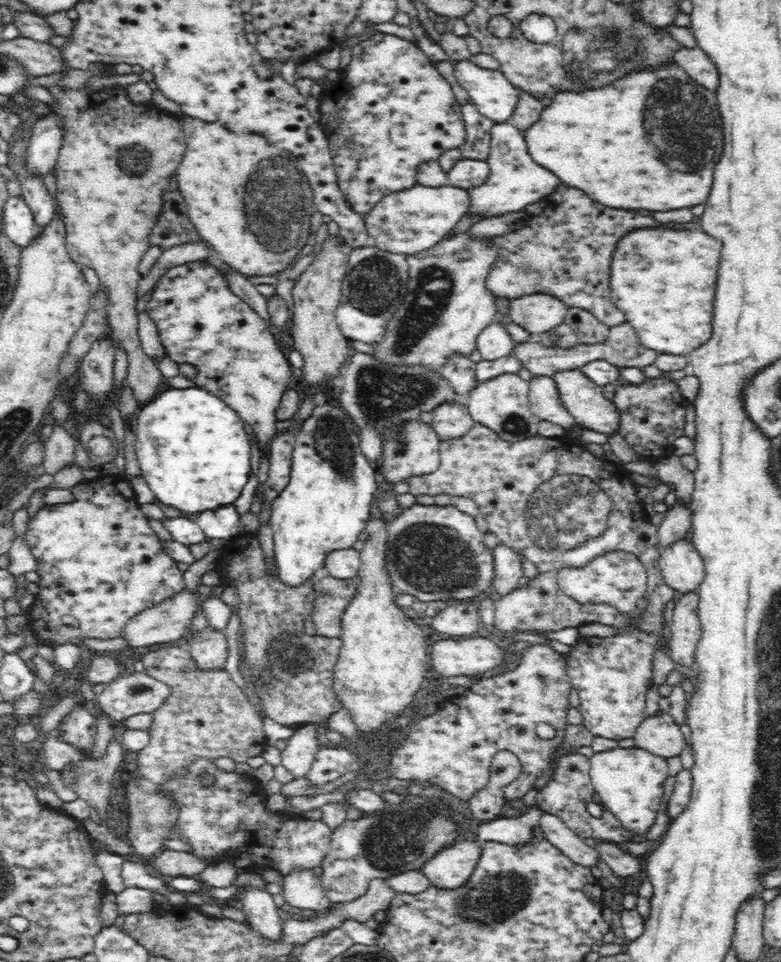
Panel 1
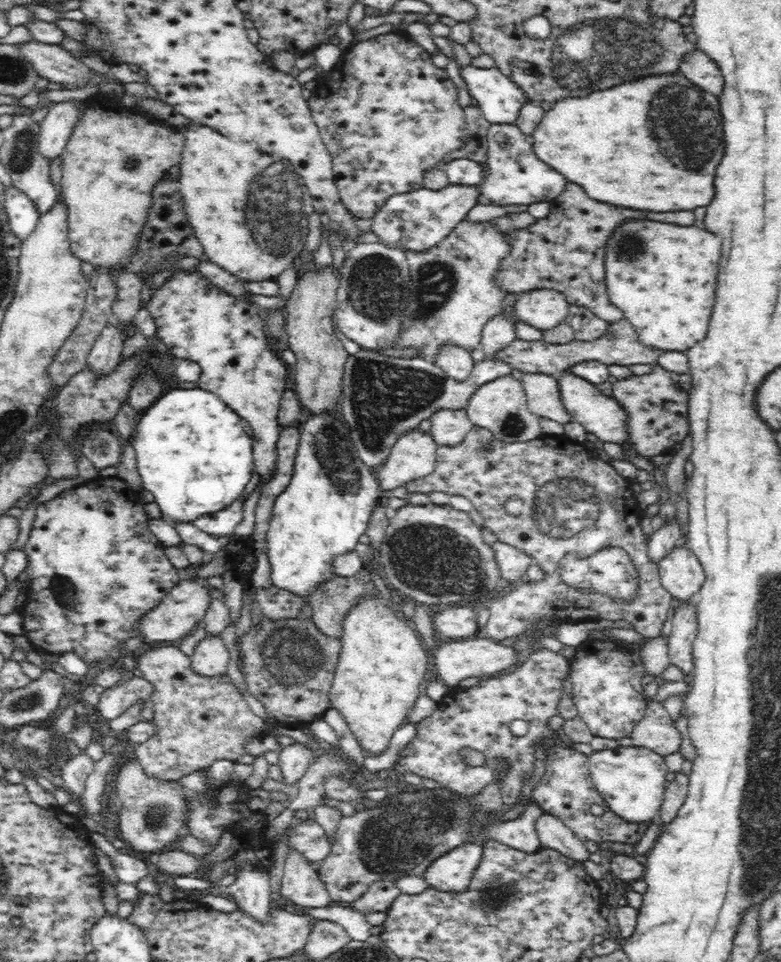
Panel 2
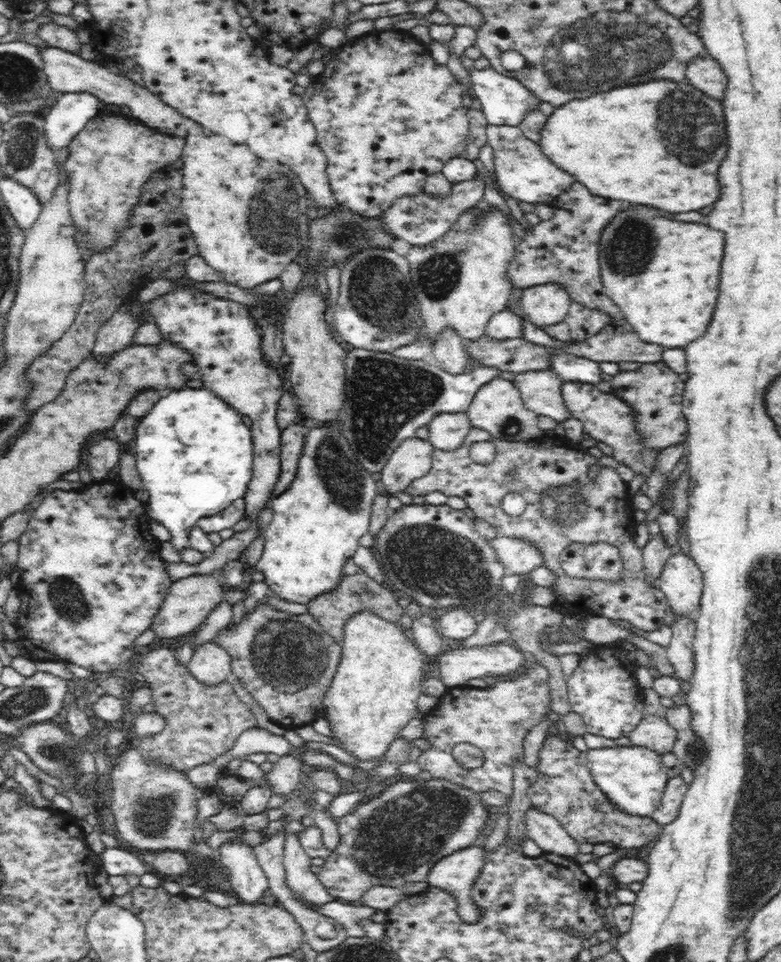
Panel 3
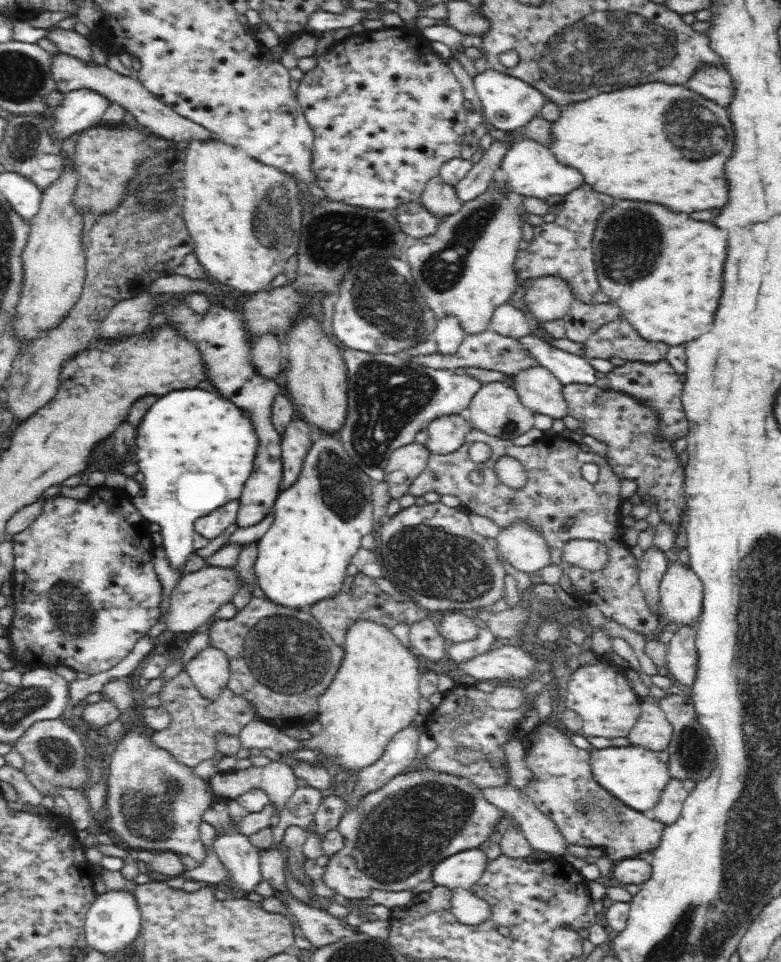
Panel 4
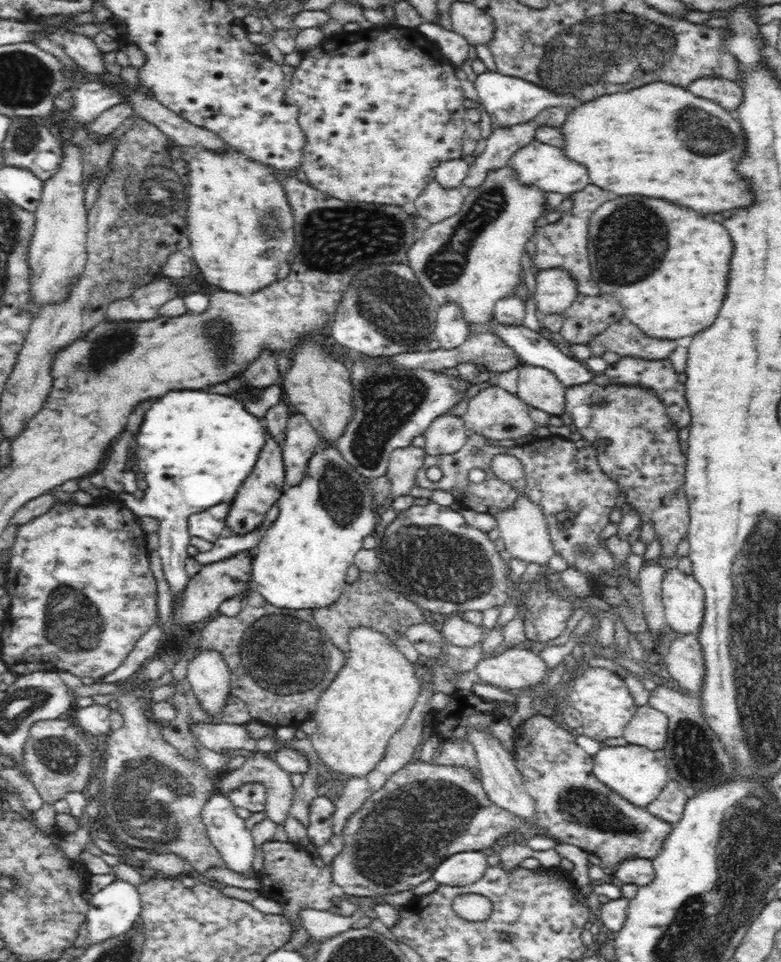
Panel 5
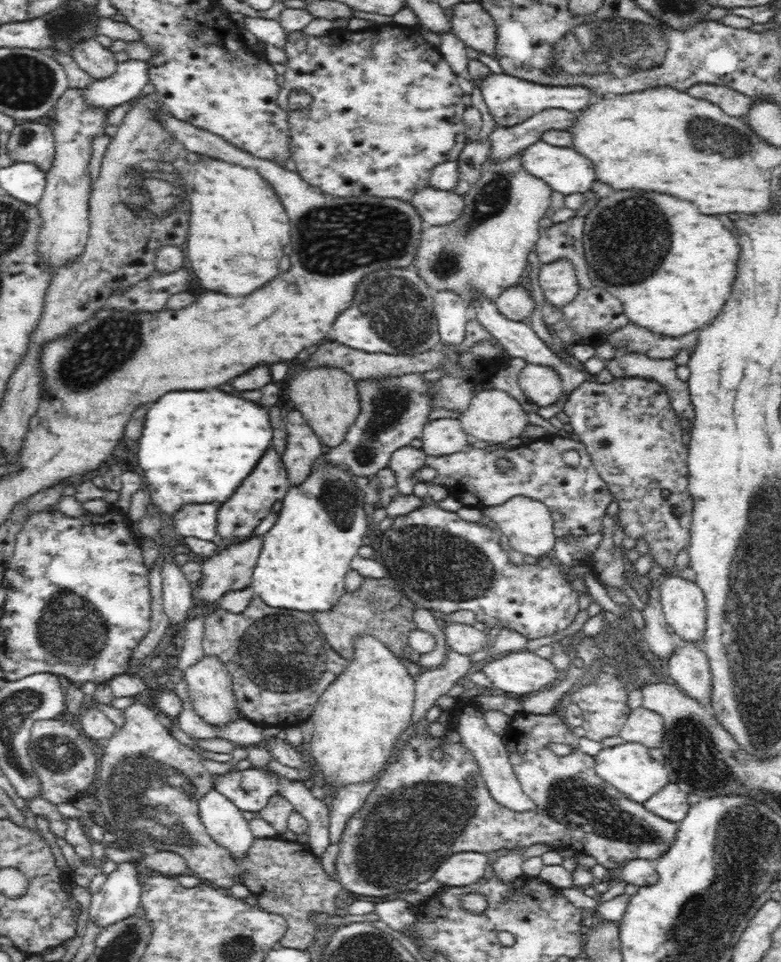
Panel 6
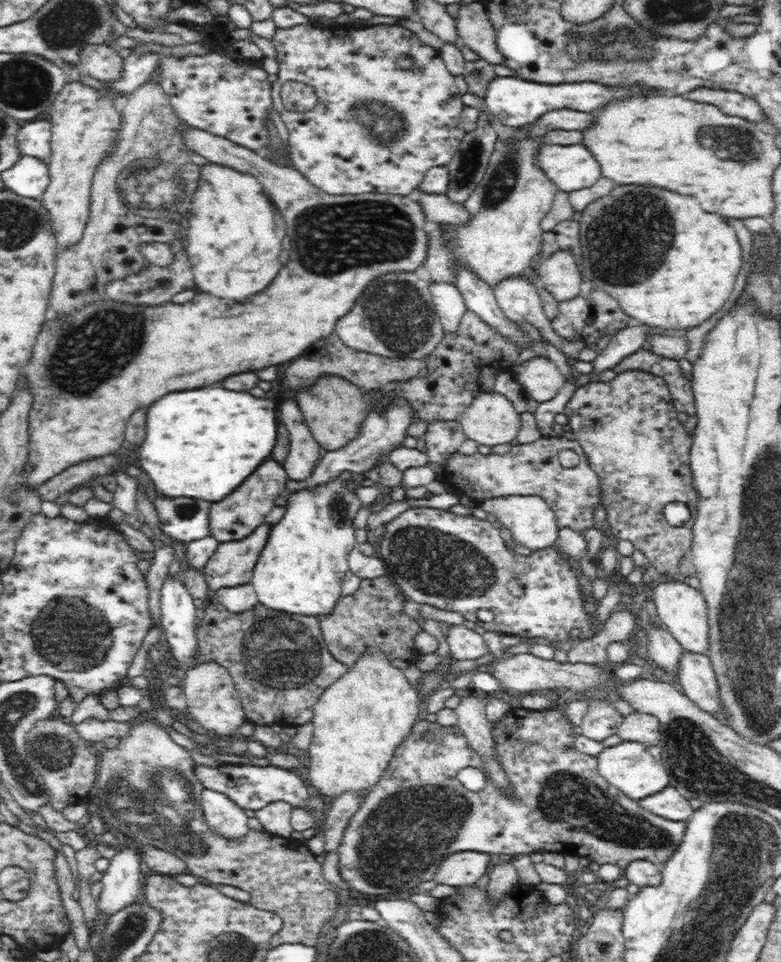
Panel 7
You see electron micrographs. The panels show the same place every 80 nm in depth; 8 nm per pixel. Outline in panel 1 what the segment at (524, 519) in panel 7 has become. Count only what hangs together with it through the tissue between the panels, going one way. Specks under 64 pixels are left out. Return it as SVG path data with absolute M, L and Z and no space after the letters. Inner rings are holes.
M500 544L492 549L494 563L494 580L490 586L492 597L504 597L518 588L522 571L522 559L519 552Z

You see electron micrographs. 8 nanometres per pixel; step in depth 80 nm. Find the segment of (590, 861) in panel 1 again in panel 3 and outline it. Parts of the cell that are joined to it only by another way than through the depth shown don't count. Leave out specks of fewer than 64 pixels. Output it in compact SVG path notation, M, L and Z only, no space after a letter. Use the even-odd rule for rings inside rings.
M530 806L525 814L524 824L526 835L536 842L544 853L552 852L564 857L574 857L579 853L579 844L553 816Z

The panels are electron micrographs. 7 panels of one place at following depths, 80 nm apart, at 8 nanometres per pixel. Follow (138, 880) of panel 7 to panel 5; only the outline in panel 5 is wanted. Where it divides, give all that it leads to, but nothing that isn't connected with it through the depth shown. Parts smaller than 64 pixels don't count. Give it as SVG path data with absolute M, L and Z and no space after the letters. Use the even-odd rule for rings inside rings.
M116 878L111 884L107 884L91 899L87 910L87 941L86 945L96 945L110 940L110 937L117 937L130 927L140 922L141 900L137 886L130 882Z

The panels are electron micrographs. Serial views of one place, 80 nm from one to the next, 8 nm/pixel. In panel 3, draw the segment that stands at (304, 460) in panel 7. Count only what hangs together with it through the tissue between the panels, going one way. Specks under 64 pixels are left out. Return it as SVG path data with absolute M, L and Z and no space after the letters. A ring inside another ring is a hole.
M292 423L281 431L280 460L281 472L278 483L271 493L271 500L287 492L295 480L298 471L299 457L302 456L306 426Z

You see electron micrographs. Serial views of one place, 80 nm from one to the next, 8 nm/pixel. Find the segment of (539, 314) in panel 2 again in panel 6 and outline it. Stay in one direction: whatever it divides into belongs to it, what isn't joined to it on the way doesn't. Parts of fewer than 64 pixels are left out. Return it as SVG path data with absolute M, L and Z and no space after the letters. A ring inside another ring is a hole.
M566 261L540 268L539 285L546 301L558 308L572 302L581 289L574 267Z

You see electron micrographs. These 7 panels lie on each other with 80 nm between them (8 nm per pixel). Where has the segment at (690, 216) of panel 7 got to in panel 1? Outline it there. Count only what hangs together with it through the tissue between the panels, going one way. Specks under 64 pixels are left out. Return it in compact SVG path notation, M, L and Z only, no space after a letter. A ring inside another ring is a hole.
M640 228L617 242L610 264L609 287L613 303L625 314L643 347L664 355L688 358L712 334L712 308L722 244L700 230Z

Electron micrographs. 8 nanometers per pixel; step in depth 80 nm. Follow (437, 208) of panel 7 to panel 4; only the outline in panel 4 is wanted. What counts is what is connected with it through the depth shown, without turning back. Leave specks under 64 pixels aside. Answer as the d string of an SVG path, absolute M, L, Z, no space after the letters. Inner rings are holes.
M440 175L428 180L419 200L426 210L446 217L460 210L463 203L458 200L455 187L446 184Z

